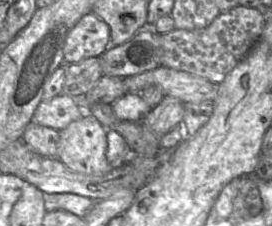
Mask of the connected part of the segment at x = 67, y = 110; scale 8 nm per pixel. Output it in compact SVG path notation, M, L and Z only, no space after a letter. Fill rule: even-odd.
M59 94L50 101L41 101L35 110L32 121L60 131L85 114L76 99Z

